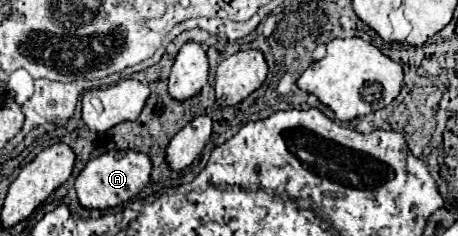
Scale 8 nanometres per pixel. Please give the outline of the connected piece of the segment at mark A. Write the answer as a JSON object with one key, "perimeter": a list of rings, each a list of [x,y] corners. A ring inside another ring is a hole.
{"perimeter":[[[114,151],[102,153],[86,163],[82,173],[76,177],[76,193],[78,201],[86,209],[108,209],[116,207],[120,203],[126,203],[134,195],[138,195],[150,181],[150,171],[152,171],[152,161],[146,153],[140,151],[126,151],[124,159],[116,159]]]}

